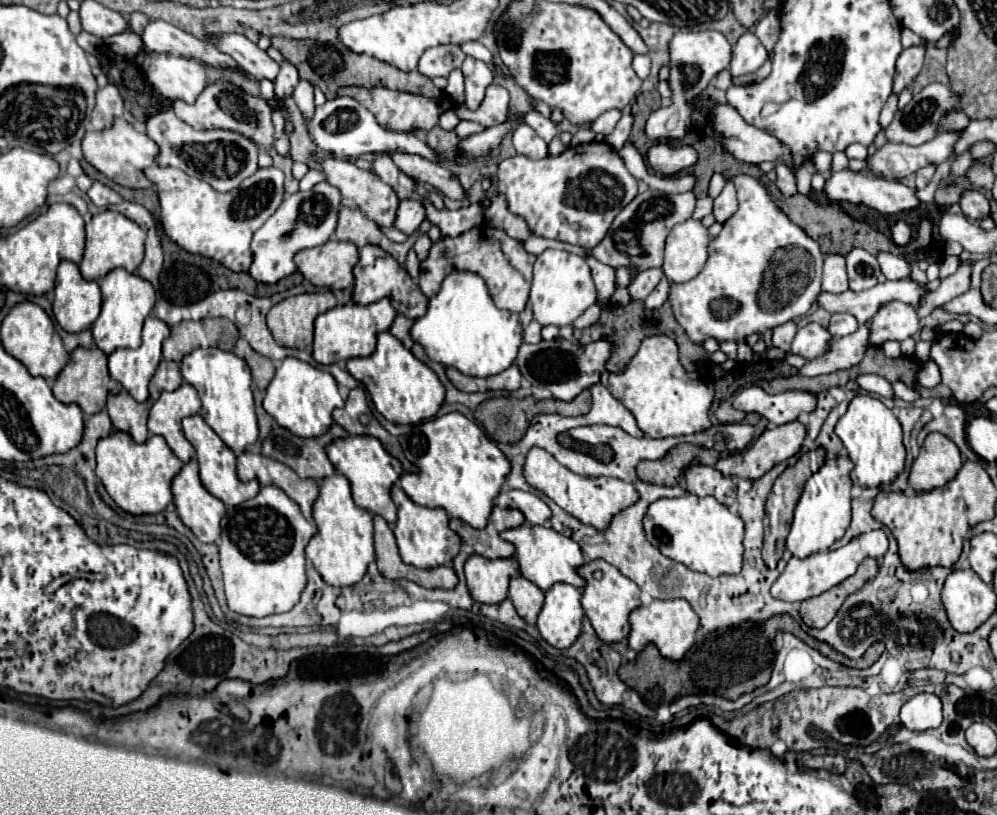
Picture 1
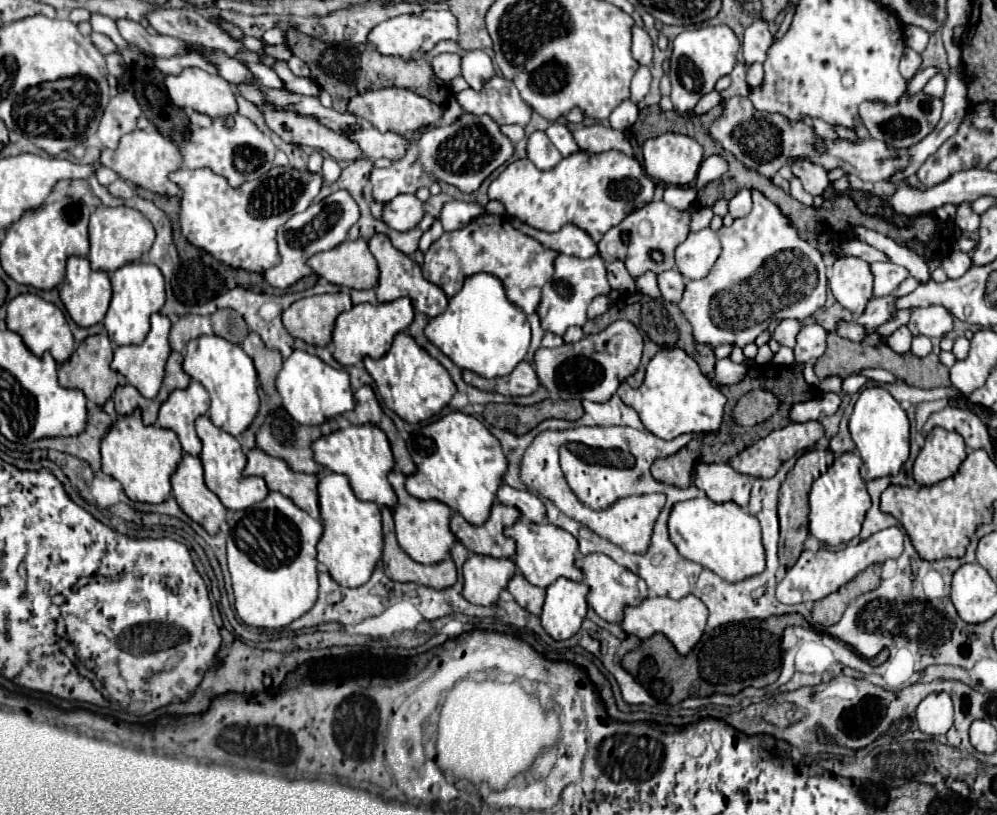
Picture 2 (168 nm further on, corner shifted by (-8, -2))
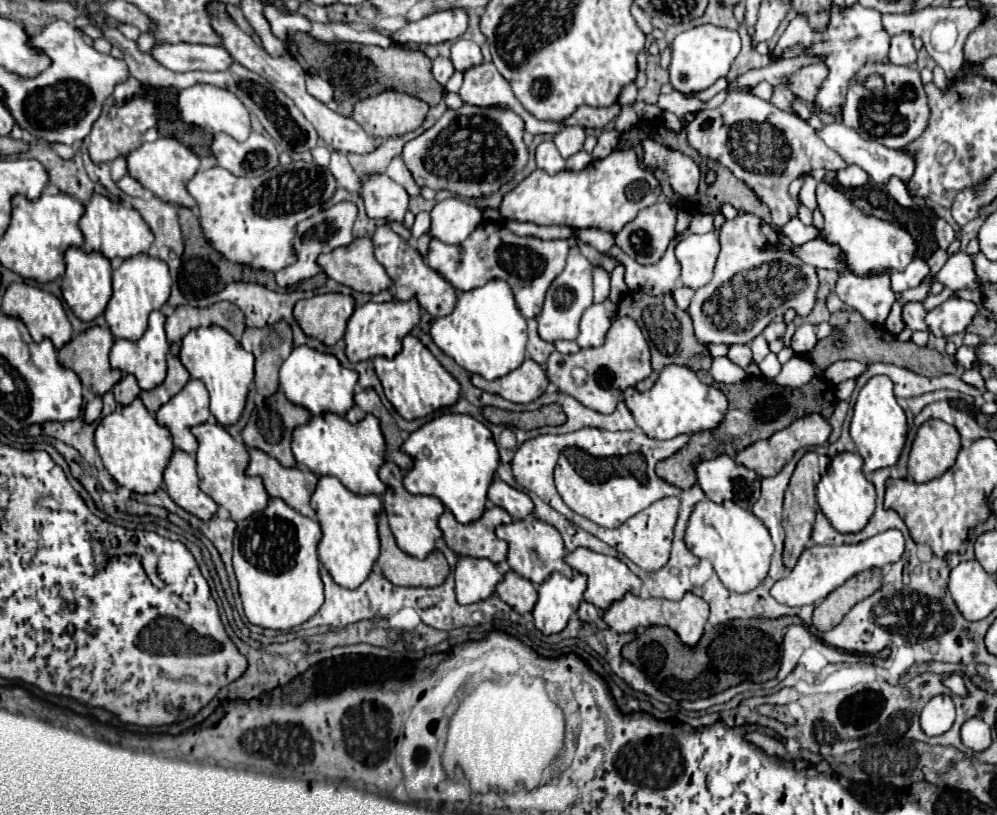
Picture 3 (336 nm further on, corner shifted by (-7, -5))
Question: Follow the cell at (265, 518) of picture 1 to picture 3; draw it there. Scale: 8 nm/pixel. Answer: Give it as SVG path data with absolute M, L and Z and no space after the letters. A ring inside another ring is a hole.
M270 498L262 512L238 522L234 534L234 574L244 614L250 624L290 630L310 620L324 602L316 546L322 538L318 520L302 516L282 498Z

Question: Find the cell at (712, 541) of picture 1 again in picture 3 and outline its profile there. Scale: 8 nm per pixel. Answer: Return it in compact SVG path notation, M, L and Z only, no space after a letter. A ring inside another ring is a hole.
M712 500L698 502L688 518L684 542L694 556L710 560L720 582L732 592L748 592L760 586L768 574L770 556L774 550L762 520L730 500L722 504Z

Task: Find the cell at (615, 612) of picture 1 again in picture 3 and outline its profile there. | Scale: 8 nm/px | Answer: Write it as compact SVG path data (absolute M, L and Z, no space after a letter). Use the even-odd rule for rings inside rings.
M576 548L574 552L566 554L564 560L572 570L576 570L588 578L588 588L584 592L584 600L594 604L600 610L608 610L616 600L622 600L628 592L640 592L640 588L642 588L642 580L636 574L632 574L628 570L628 566L624 562L620 562L618 558L604 556L594 550L588 550L588 548Z

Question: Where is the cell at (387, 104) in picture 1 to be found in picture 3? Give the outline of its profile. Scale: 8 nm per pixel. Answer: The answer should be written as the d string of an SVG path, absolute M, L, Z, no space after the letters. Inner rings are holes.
M386 90L382 94L376 96L368 96L360 102L356 102L352 118L370 134L376 138L390 138L390 136L402 136L410 130L416 130L422 126L426 114L428 114L428 104L424 104L422 100L396 92L396 90Z

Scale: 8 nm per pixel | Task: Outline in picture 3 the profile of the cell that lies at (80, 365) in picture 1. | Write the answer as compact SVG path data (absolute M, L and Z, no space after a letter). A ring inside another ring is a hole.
M94 326L94 328L88 328L86 332L78 334L76 338L72 338L66 346L62 346L58 350L58 362L60 362L60 366L76 372L84 388L88 388L96 396L102 396L102 394L110 392L112 386L122 380L122 372L110 368L110 364L108 364L108 352L110 352L112 344L114 344L114 338L112 338L110 330Z

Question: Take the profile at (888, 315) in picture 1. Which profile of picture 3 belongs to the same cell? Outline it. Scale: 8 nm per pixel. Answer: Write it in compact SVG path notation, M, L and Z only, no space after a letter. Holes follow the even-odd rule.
M950 298L926 314L926 324L930 334L934 334L936 338L948 338L952 334L964 332L974 316L976 304L960 298Z

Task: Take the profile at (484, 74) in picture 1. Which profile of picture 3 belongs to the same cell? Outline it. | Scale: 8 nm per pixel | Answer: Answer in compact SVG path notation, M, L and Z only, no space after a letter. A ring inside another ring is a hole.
M460 38L460 40L456 40L452 44L452 56L450 56L450 60L452 60L452 64L454 64L454 68L458 72L466 72L468 68L478 66L478 64L484 62L480 46L476 42L464 40L464 38Z

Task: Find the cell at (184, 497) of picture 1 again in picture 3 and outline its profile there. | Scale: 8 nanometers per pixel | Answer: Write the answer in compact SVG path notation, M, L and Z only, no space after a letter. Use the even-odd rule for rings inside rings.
M176 450L164 470L164 486L168 496L186 512L200 520L210 520L218 512L218 504L200 490L200 478L196 474L196 458L192 454Z

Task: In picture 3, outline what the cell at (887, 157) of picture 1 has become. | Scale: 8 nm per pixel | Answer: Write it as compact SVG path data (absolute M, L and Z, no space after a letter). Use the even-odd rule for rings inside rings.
M728 94L718 108L700 110L686 128L692 148L706 158L718 160L736 178L744 180L756 196L768 204L772 220L778 226L784 226L792 216L796 216L798 200L788 194L788 186L794 178L812 168L844 170L850 166L836 150L824 144L818 130L814 130L808 122L796 114L782 112L752 94Z

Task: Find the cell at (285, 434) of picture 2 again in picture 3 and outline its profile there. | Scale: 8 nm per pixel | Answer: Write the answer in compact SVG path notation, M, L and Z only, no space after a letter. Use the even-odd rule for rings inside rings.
M276 392L274 396L266 398L266 400L256 408L256 412L252 414L250 422L246 424L246 428L244 428L244 432L242 432L244 444L246 444L248 448L258 448L258 450L266 452L268 456L276 458L282 466L296 466L296 458L294 458L294 454L292 454L292 448L290 448L290 444L292 444L292 434L294 434L294 430L296 430L298 426L310 422L310 418L312 418L312 416L310 416L310 412L308 412L306 408L300 408L300 406L288 402L282 392Z

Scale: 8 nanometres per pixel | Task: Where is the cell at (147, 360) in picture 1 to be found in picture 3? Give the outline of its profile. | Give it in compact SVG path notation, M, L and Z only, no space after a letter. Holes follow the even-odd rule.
M152 312L150 320L148 320L148 330L144 332L144 336L136 342L130 340L116 340L112 350L110 350L110 364L112 368L118 368L124 374L132 374L138 380L138 386L142 390L152 390L156 386L160 386L166 378L166 354L168 354L168 340L164 334L164 314L162 312Z

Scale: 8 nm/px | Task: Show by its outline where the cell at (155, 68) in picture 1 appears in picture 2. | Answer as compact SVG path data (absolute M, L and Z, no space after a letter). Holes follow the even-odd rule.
M189 67L189 69L183 69L183 73L177 75L177 77L167 75L165 77L165 85L167 85L171 101L177 107L187 109L187 111L205 113L211 119L225 117L227 119L227 123L225 123L227 129L233 129L233 117L237 115L237 101L235 101L235 93L233 93L231 85L223 77L211 75L211 73L207 73L203 69L197 69L197 67Z

